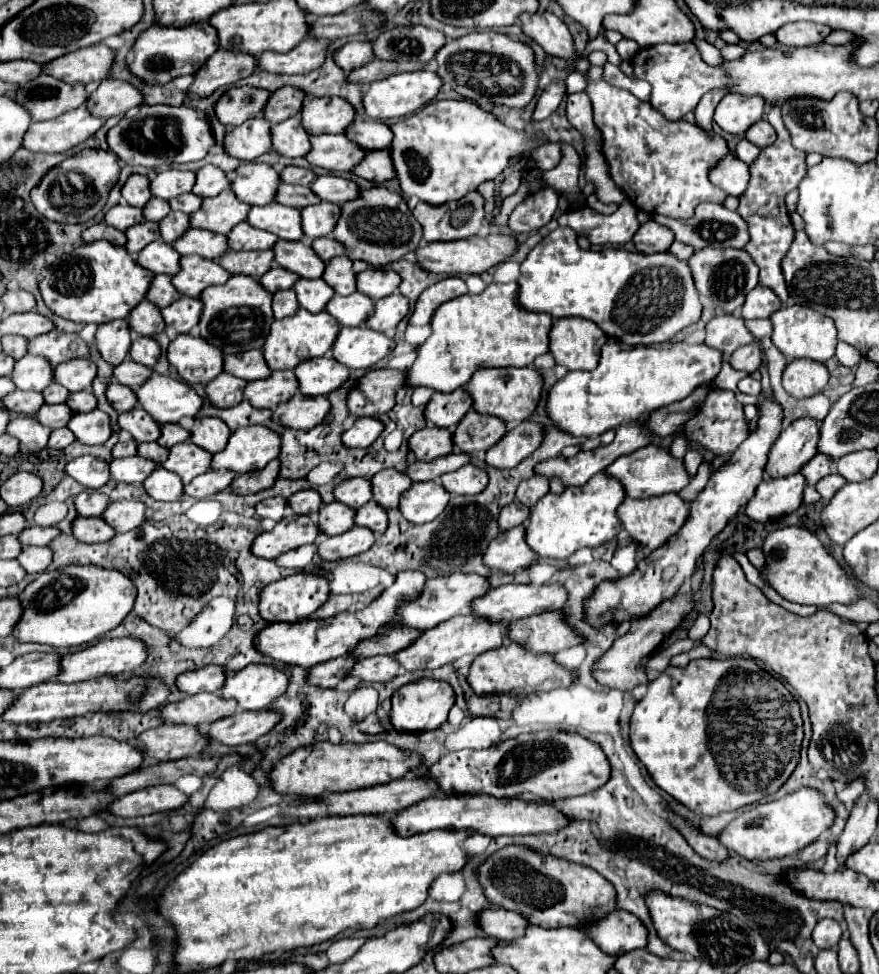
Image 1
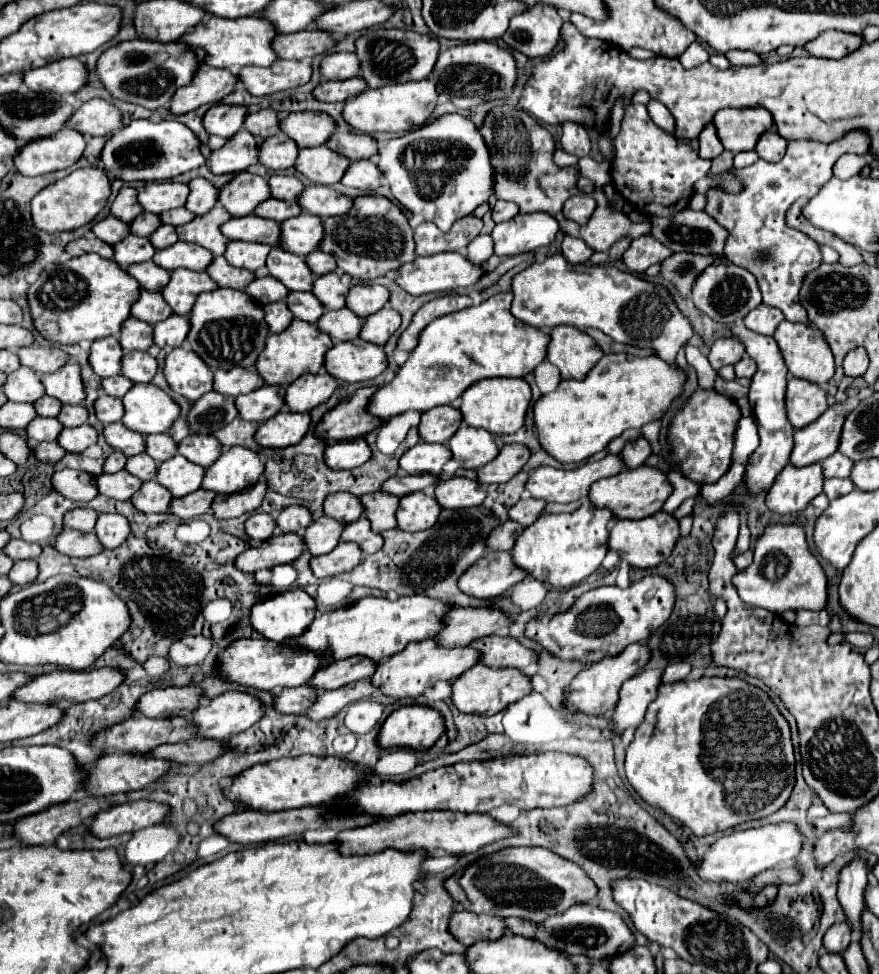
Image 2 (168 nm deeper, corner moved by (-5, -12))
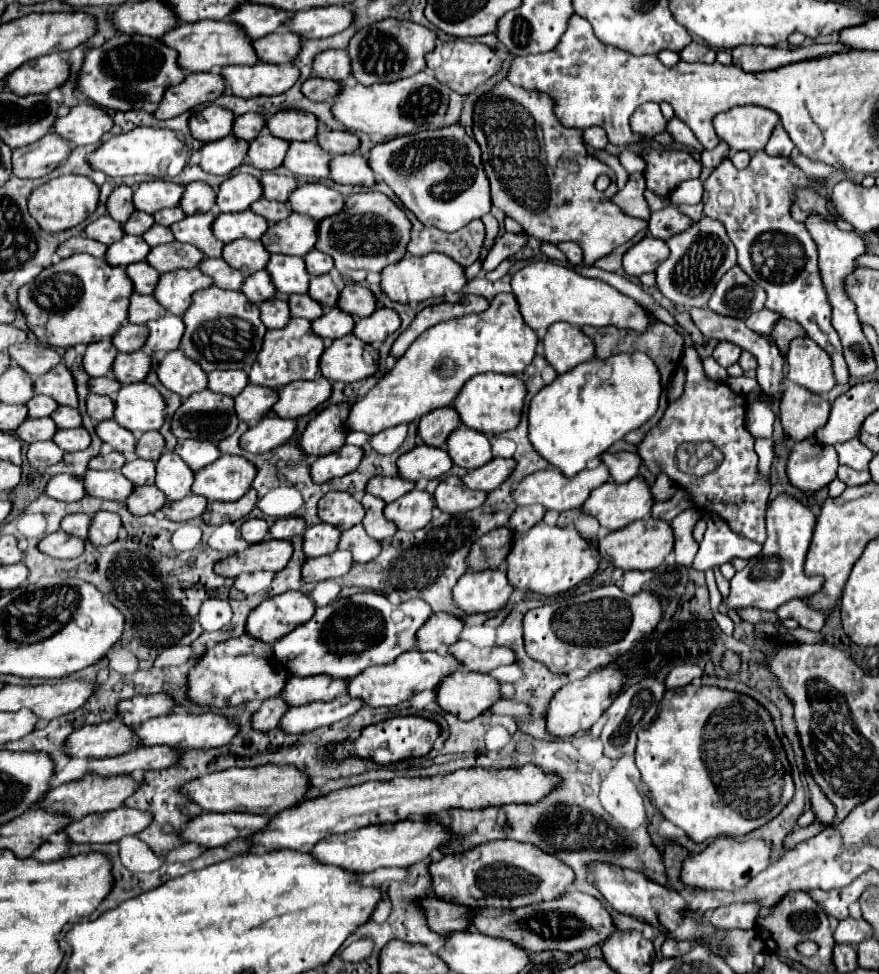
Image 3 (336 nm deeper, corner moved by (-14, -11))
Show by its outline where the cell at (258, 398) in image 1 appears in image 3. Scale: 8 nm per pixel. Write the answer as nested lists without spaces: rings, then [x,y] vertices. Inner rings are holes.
[[[248,383],[248,387],[244,387],[244,391],[234,397],[234,407],[240,421],[254,425],[272,409],[276,401],[278,401],[278,395],[274,389],[256,387]]]

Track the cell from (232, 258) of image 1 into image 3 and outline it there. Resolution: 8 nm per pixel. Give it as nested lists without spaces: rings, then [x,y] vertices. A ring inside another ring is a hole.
[[[204,257],[198,265],[200,271],[204,271],[204,275],[214,279],[214,285],[220,289],[240,289],[244,275],[236,269],[232,269],[224,259],[210,259]]]

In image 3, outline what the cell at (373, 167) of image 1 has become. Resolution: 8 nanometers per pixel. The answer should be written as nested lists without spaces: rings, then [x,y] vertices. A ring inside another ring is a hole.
[[[358,153],[348,155],[334,155],[330,159],[330,179],[334,183],[348,183],[348,185],[364,185],[372,187],[374,171],[370,169],[366,157]]]

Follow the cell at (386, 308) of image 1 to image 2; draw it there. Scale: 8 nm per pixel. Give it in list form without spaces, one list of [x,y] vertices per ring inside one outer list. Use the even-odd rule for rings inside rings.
[[[391,306],[381,308],[379,312],[371,314],[361,328],[361,338],[377,344],[377,346],[385,346],[385,342],[391,338],[391,334],[401,326],[401,314],[397,310],[393,310]]]

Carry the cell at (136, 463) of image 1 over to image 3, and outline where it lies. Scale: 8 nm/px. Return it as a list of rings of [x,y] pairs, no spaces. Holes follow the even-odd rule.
[[[86,471],[82,483],[90,497],[108,501],[126,501],[134,489],[120,471]]]

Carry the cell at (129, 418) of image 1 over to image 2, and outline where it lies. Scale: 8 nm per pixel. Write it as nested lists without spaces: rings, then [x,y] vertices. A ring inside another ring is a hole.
[[[121,422],[105,426],[103,436],[105,436],[105,440],[111,448],[123,450],[125,456],[135,456],[135,454],[145,452],[145,448],[143,448],[145,436],[139,436],[137,432],[131,432],[129,428],[123,428]]]

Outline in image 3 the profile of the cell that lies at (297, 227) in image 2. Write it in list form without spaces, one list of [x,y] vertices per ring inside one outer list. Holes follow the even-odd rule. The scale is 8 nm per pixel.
[[[292,213],[288,219],[272,223],[260,241],[268,253],[304,257],[316,243],[316,221],[306,215]]]

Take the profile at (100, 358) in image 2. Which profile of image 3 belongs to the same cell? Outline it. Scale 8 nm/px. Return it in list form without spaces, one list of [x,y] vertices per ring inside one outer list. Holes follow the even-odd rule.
[[[102,339],[98,343],[92,343],[86,347],[86,353],[82,357],[82,367],[90,377],[110,375],[116,353],[118,351],[110,339]]]

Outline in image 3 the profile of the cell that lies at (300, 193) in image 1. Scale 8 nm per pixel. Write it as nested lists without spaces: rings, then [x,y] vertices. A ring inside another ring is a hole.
[[[258,199],[256,203],[252,203],[252,211],[262,215],[264,219],[268,219],[268,223],[278,223],[290,215],[290,211],[284,203],[268,201],[268,199]]]

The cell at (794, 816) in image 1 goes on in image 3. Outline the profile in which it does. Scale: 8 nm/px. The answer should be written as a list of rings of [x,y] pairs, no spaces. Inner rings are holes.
[[[716,837],[710,841],[710,845],[694,855],[688,857],[682,863],[680,869],[680,881],[684,885],[696,887],[696,889],[724,889],[724,891],[738,891],[744,887],[754,875],[766,869],[770,863],[770,845],[760,841],[760,839],[750,839],[750,841],[734,841],[732,837]]]

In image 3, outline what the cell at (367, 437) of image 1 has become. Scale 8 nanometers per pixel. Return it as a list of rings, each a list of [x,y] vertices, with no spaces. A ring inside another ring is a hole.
[[[344,445],[330,455],[316,457],[316,461],[310,465],[312,481],[326,483],[330,479],[342,477],[342,475],[350,473],[352,469],[356,469],[360,459],[362,459],[362,449],[354,447],[354,445]]]

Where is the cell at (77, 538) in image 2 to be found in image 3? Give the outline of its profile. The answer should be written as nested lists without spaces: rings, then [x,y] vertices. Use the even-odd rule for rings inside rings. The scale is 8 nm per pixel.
[[[56,531],[56,533],[46,535],[38,543],[38,549],[44,555],[56,557],[56,559],[74,559],[74,557],[78,557],[84,551],[84,543],[86,543],[86,539],[66,535],[64,531]]]

